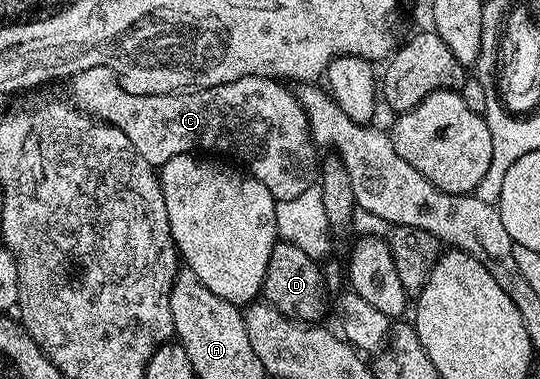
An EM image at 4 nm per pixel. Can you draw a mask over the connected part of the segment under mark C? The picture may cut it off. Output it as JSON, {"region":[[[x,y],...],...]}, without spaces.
{"region":[[[92,67],[88,71],[77,73],[69,85],[74,92],[73,104],[77,108],[99,121],[105,121],[107,125],[124,131],[124,135],[128,135],[128,143],[132,143],[134,150],[144,155],[144,159],[148,159],[148,163],[155,167],[161,167],[168,163],[168,159],[181,153],[218,148],[220,152],[243,161],[238,163],[244,166],[245,172],[251,177],[264,183],[264,187],[268,187],[275,202],[296,199],[296,195],[308,191],[308,187],[315,184],[319,176],[320,157],[317,157],[319,154],[316,152],[316,146],[310,139],[310,124],[306,122],[306,112],[302,110],[302,103],[291,90],[289,93],[282,86],[285,84],[275,78],[245,77],[207,89],[136,95],[129,93],[117,80],[111,79],[104,67]]]}

